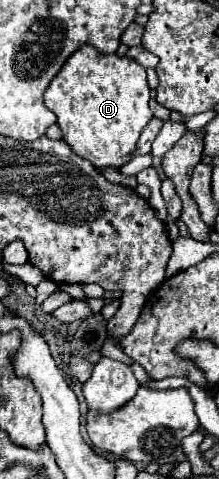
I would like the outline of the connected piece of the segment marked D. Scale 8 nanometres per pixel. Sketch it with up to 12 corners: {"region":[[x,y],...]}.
{"region":[[75,51],[45,91],[65,143],[119,169],[151,121],[145,69]]}

